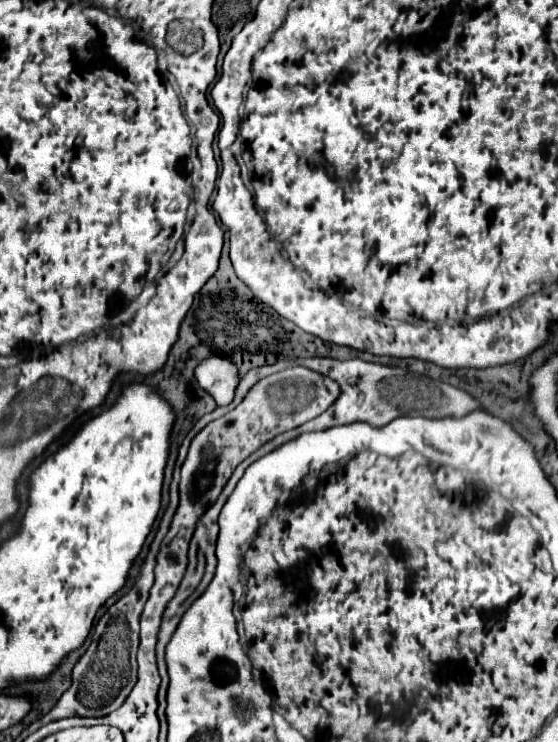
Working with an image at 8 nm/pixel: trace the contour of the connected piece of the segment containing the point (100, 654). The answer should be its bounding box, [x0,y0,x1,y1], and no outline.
[39,552,155,724]

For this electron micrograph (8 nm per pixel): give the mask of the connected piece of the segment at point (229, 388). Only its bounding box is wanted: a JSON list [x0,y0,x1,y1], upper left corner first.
[195,356,239,406]

